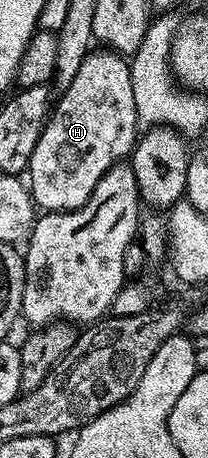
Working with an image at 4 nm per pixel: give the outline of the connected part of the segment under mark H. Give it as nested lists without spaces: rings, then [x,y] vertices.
[[[91,49],[88,57],[84,57],[76,77],[72,77],[72,85],[64,88],[61,94],[59,99],[57,96],[50,117],[36,141],[36,149],[28,168],[30,198],[43,212],[80,209],[80,205],[84,205],[84,201],[92,197],[96,185],[100,185],[100,177],[104,177],[104,173],[108,173],[108,169],[112,169],[117,163],[123,162],[133,152],[134,145],[140,138],[130,64],[118,52]]]

